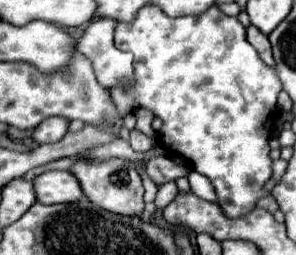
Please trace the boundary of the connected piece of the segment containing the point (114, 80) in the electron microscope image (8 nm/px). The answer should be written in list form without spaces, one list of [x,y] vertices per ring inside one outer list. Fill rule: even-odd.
[[[99,17],[77,41],[77,51],[93,61],[97,81],[107,89],[117,85],[121,79],[131,77],[133,73],[133,55],[119,51],[113,43],[115,25],[115,19]]]

